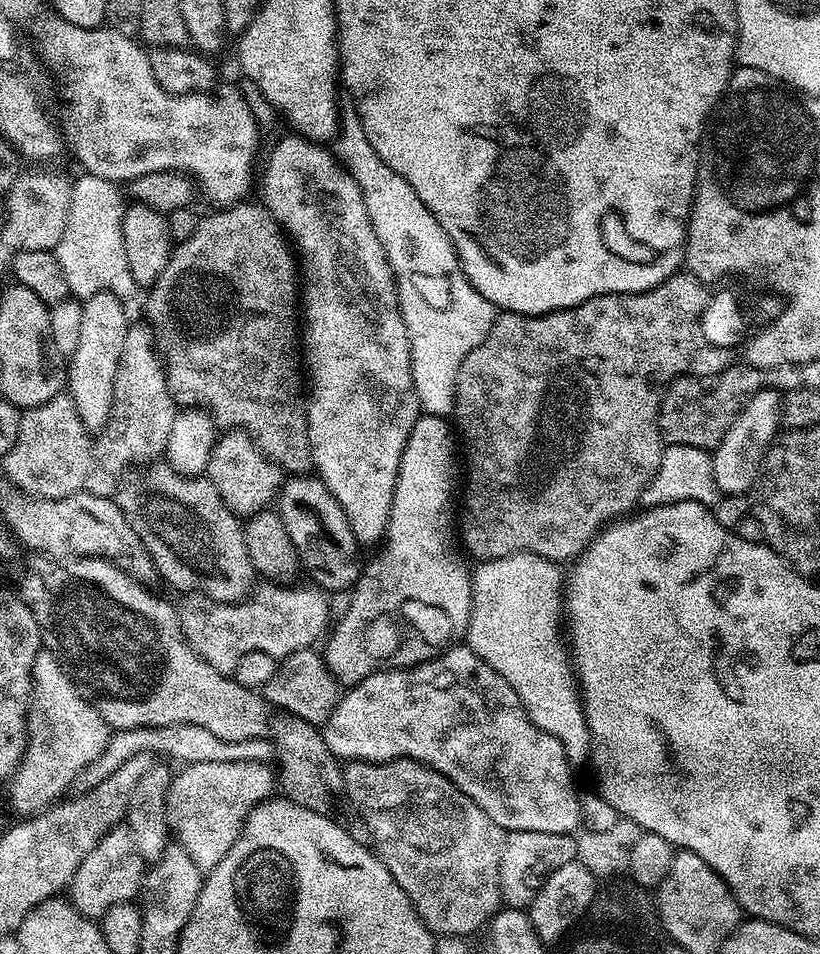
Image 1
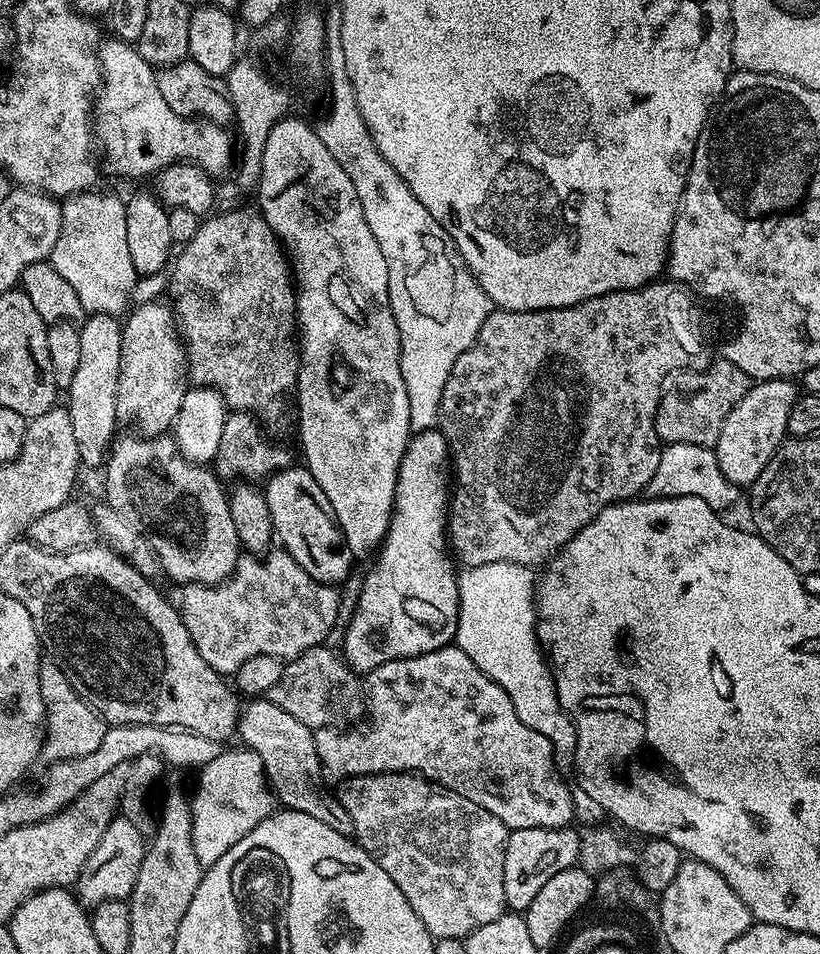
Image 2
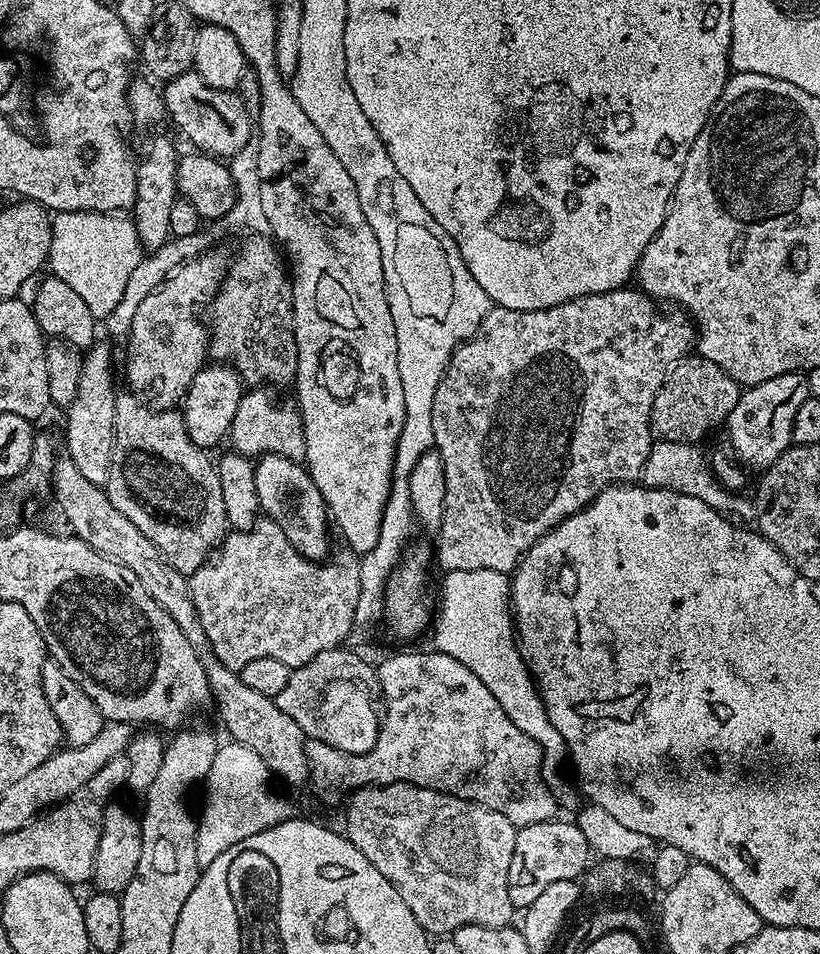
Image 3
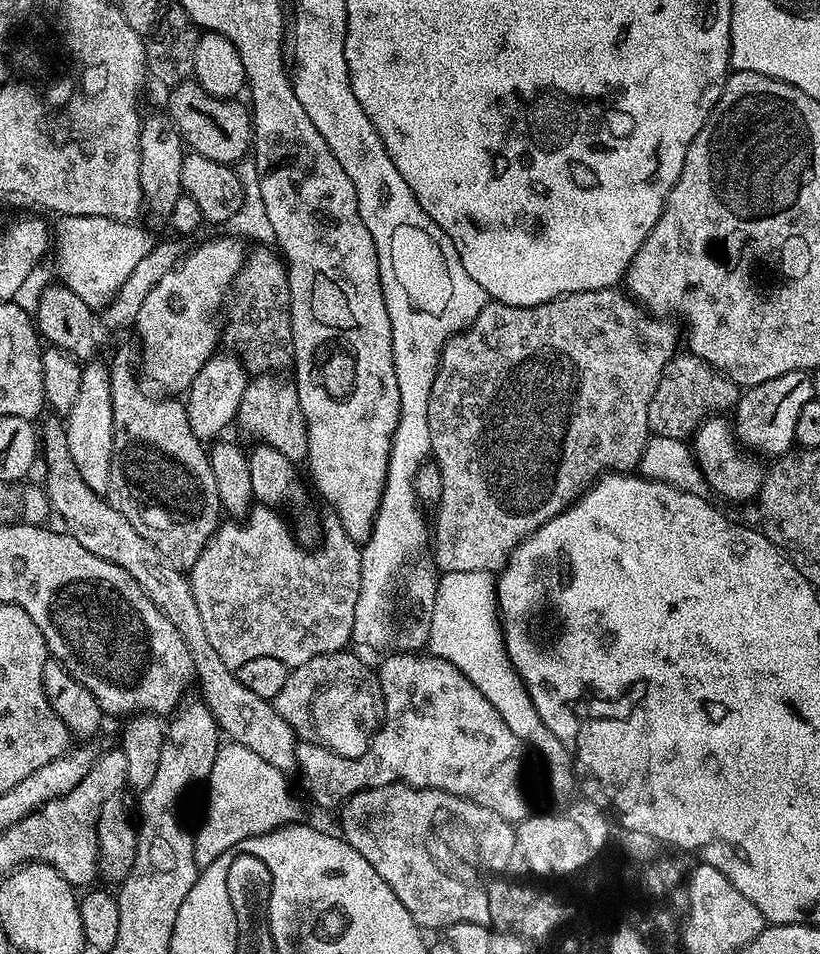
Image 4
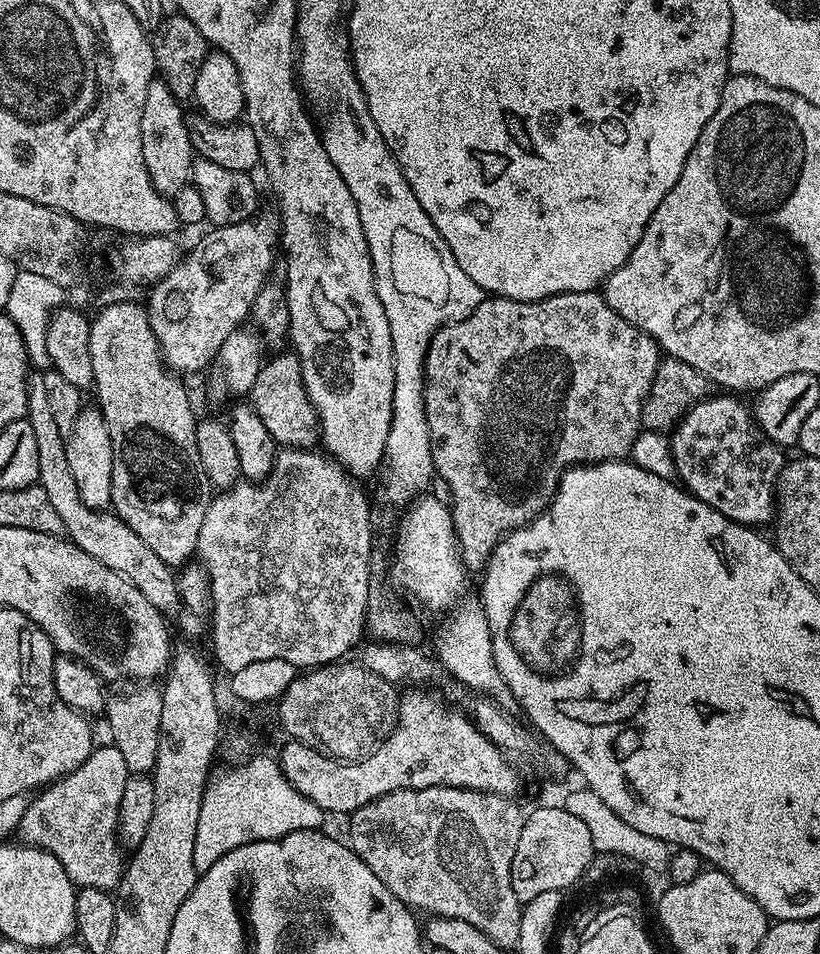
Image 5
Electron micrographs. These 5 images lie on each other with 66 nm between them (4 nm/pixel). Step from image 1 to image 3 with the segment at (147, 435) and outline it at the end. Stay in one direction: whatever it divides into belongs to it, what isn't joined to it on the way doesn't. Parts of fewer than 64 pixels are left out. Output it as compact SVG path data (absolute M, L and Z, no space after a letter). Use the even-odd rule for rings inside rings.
M209 250L186 261L175 273L165 278L161 285L151 290L135 311L131 333L126 340L129 350L132 351L128 356L128 384L132 387L129 389L136 394L149 392L157 400L157 405L175 405L172 403L175 400L177 403L183 397L190 382L209 359L208 329L202 323L202 306L212 303L220 283L224 281L228 265L227 257L224 258L216 251L218 250Z

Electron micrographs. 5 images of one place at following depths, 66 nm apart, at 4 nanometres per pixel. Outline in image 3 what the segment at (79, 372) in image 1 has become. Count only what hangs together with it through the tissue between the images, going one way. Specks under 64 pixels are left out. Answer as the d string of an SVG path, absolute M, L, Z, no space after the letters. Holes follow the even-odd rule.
M97 342L83 353L82 378L78 381L78 394L66 410L68 416L68 448L66 455L78 466L78 471L90 482L107 485L112 461L112 439L116 417L116 380L112 377L112 352L103 342Z

